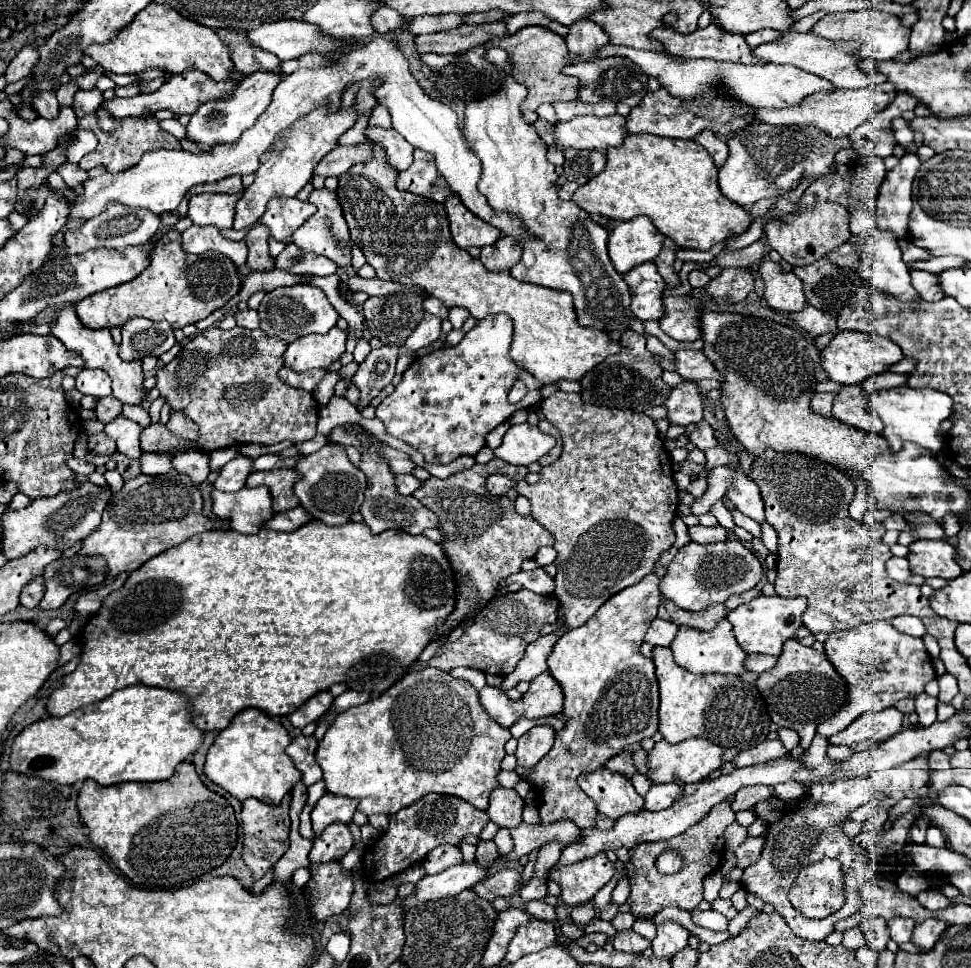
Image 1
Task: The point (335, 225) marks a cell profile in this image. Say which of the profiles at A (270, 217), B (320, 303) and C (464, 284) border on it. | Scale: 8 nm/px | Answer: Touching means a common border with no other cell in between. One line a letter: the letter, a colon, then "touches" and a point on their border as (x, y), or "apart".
A: touches (307, 218)
B: apart
C: touches (344, 219)

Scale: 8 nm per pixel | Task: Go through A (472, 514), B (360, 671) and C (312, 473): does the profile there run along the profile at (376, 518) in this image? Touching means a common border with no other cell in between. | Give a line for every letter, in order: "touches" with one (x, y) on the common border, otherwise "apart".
A: touches (427, 508)
B: touches (390, 528)
C: touches (366, 487)

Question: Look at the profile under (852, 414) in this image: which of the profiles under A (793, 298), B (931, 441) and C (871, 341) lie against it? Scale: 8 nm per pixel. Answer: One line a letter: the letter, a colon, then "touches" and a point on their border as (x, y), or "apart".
A: apart
B: touches (876, 416)
C: touches (851, 384)

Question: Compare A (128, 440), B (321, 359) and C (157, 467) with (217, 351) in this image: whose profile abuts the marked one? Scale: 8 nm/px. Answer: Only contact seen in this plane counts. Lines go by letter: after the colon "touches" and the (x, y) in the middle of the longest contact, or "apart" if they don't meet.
A: touches (139, 441)
B: touches (283, 354)
C: touches (159, 452)

